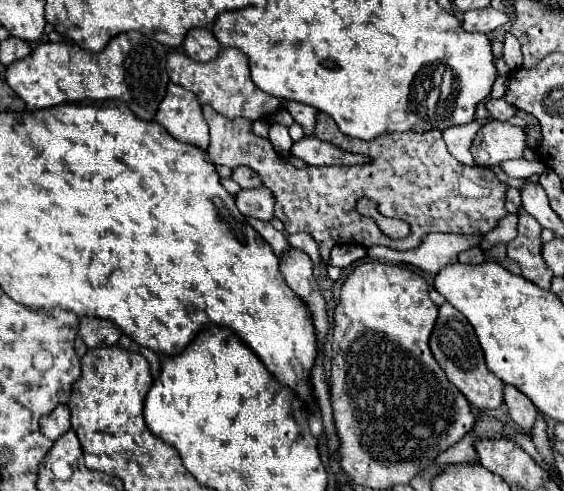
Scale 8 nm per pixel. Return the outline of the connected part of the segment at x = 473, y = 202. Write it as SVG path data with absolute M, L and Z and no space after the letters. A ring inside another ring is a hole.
M203 107L203 117L209 125L209 135L211 135L211 145L209 145L209 157L213 159L215 165L225 165L229 169L237 169L237 167L249 167L253 169L263 185L271 191L271 195L275 197L275 217L285 225L287 233L309 233L321 251L321 259L327 263L329 261L329 253L331 247L335 247L335 243L353 243L353 245L361 245L361 247L373 247L373 245L385 245L389 249L413 249L421 243L421 239L429 233L429 231L443 231L443 233L459 233L459 235L469 235L469 233L477 233L477 231L491 231L497 221L501 217L507 215L505 209L505 183L501 183L489 169L485 167L467 167L463 163L459 163L449 151L447 145L441 137L441 131L433 129L427 133L389 133L389 135L379 135L377 139L371 141L361 141L361 139L349 139L347 135L343 135L337 127L337 123L333 123L333 119L325 113L317 115L317 127L315 127L315 137L329 141L333 145L337 145L343 151L351 151L351 153L365 153L369 155L373 161L369 165L355 165L355 167L303 167L297 169L293 165L287 165L287 161L283 161L281 155L277 155L277 151L273 149L273 145L269 143L269 139L261 139L257 135L253 135L251 131L251 123L247 119L227 119L223 115L219 115L217 111L213 111L211 107ZM359 197L367 197L371 201L377 201L379 205L379 213L385 217L395 217L401 219L405 223L409 223L409 235L405 239L391 239L387 237L377 223L371 217L359 215L355 209L355 203Z

